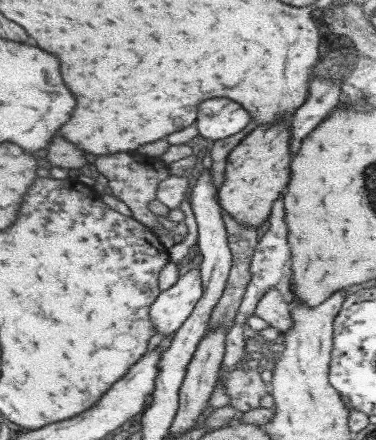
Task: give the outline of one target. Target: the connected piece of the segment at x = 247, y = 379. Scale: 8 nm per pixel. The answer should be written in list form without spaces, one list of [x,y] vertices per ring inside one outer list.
[[[242,369],[235,372],[223,372],[219,379],[227,395],[229,406],[235,406],[239,411],[257,409],[259,401],[271,393],[271,386],[263,382],[262,375],[252,372],[243,372]]]

